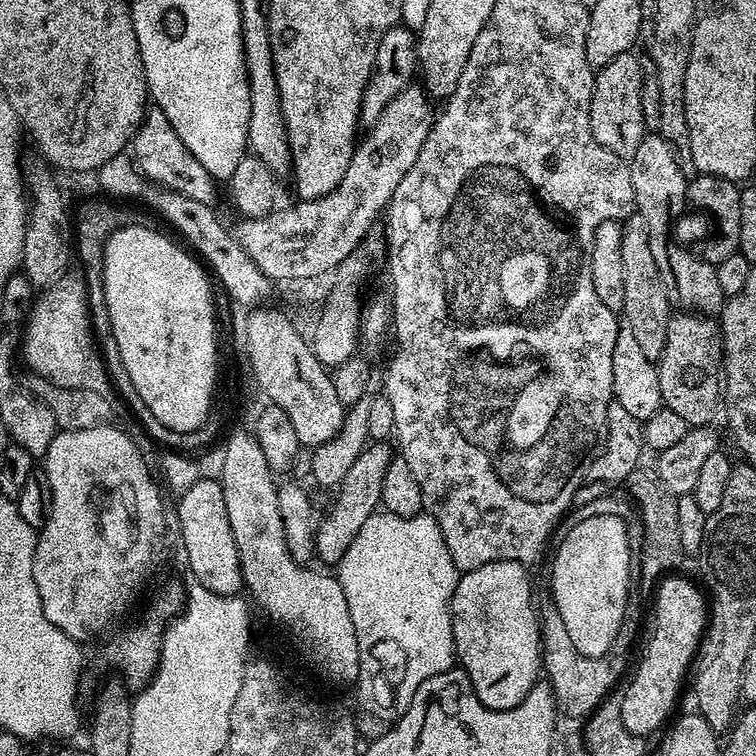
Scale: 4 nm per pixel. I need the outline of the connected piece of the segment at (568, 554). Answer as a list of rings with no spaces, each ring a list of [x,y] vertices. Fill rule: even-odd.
[[[612,512],[582,518],[559,543],[550,567],[552,600],[558,602],[564,636],[590,660],[607,657],[610,642],[616,637],[616,624],[622,622],[620,608],[626,607],[624,596],[629,592],[630,562],[634,558],[624,519]]]

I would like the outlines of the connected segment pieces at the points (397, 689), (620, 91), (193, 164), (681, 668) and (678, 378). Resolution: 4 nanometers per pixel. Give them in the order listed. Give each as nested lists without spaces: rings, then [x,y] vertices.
[[[377,510],[372,513],[370,518],[366,518],[365,524],[362,526],[362,530],[358,530],[358,538],[354,538],[354,542],[350,542],[350,550],[346,550],[344,557],[340,559],[338,565],[338,579],[342,586],[342,594],[346,594],[346,606],[350,606],[350,622],[354,622],[354,634],[358,634],[358,654],[360,655],[360,674],[355,681],[354,689],[356,688],[356,696],[360,699],[358,702],[360,708],[371,710],[374,714],[382,714],[382,718],[386,718],[390,722],[395,721],[398,717],[404,713],[410,706],[410,702],[414,698],[414,694],[418,690],[418,686],[422,686],[422,682],[426,682],[426,678],[434,678],[434,674],[442,674],[443,672],[449,672],[450,669],[457,663],[456,647],[454,646],[454,634],[452,633],[452,595],[456,589],[456,583],[460,581],[461,571],[454,566],[454,558],[450,558],[450,550],[446,550],[446,542],[444,541],[444,535],[442,530],[438,526],[438,522],[434,522],[434,518],[427,514],[421,514],[418,516],[399,516],[393,512],[385,512],[383,510]]]
[[[635,51],[618,54],[595,73],[590,98],[590,126],[594,138],[606,150],[630,158],[638,150],[638,142],[646,135],[642,118],[642,66]]]
[[[149,107],[142,126],[132,139],[130,156],[136,167],[143,172],[145,180],[153,185],[168,188],[172,192],[186,194],[186,198],[208,202],[213,199],[211,196],[218,188],[217,181],[213,180],[206,166],[202,166],[202,162],[198,162],[198,158],[194,158],[190,150],[186,150],[182,138],[174,134],[170,118],[166,118],[166,114],[162,114],[162,110],[158,107]]]
[[[668,574],[659,581],[656,617],[652,620],[648,645],[640,656],[640,665],[637,666],[628,689],[620,696],[622,723],[635,736],[651,737],[651,732],[658,731],[660,727],[663,729],[669,723],[673,715],[672,707],[675,706],[676,699],[680,696],[680,687],[684,684],[684,675],[687,672],[689,675],[697,659],[706,625],[710,620],[710,608],[706,603],[705,593],[700,593],[686,577],[680,575]]]
[[[687,310],[673,315],[666,330],[666,346],[658,361],[658,386],[662,386],[663,407],[686,418],[689,426],[704,426],[722,404],[724,354],[717,321],[708,314]]]

